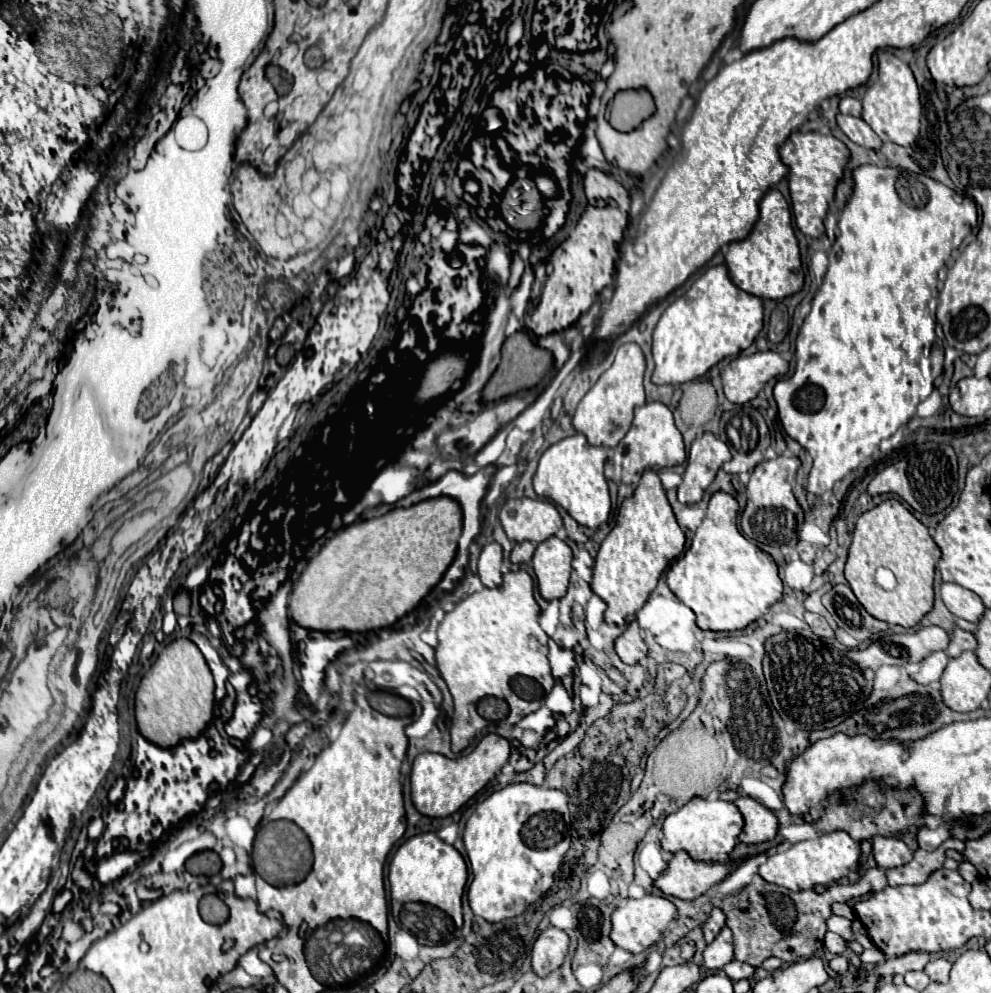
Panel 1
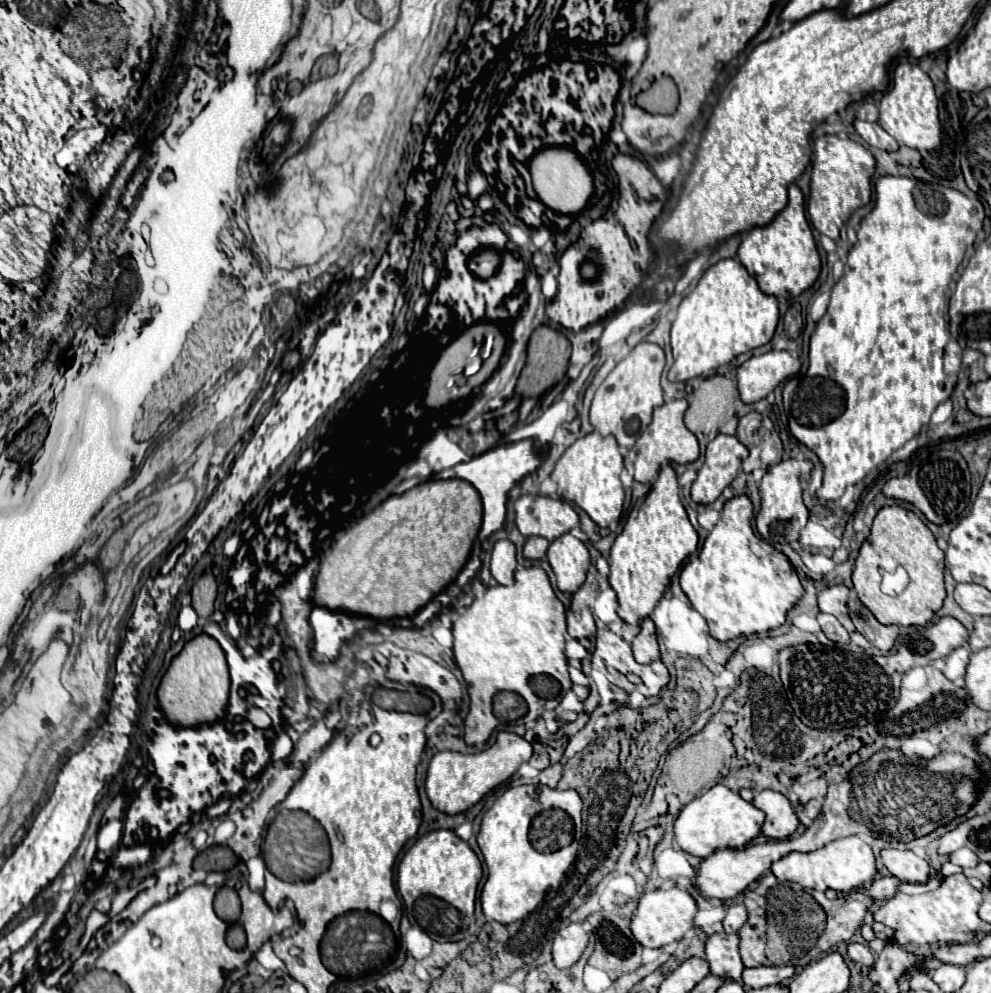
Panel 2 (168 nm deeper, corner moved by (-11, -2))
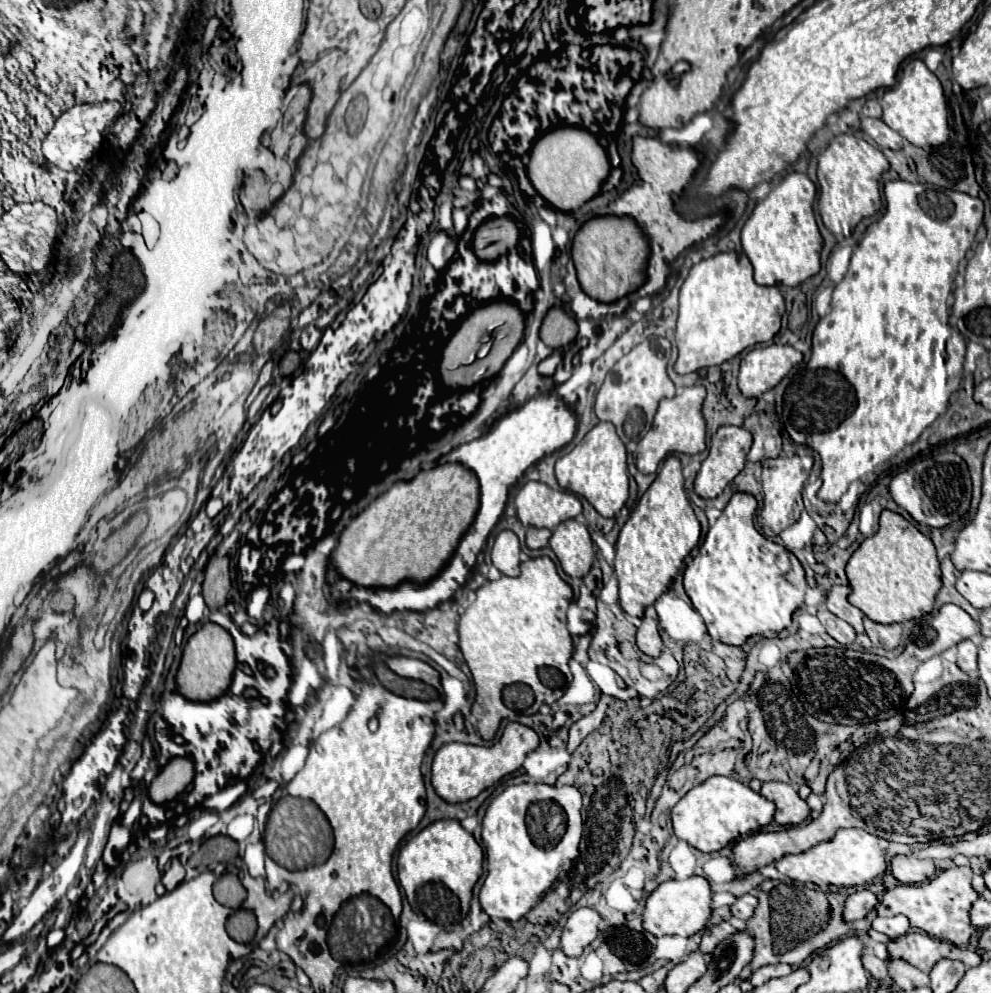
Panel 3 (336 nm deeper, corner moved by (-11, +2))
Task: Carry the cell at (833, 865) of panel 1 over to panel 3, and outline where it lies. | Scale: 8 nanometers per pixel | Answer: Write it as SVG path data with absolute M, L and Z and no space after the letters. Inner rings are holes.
M849 828L849 830L839 830L833 840L821 842L809 848L807 852L783 856L781 860L775 862L775 866L781 874L803 884L811 882L819 888L825 888L829 884L835 884L837 888L855 888L855 886L865 886L877 876L885 874L887 864L883 852L885 848L879 836L869 834L861 828Z

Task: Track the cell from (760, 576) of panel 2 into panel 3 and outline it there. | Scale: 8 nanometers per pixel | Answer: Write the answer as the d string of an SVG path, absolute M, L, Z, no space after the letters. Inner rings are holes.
M733 494L719 520L709 528L699 556L687 564L683 578L685 592L703 616L711 638L729 646L741 646L755 634L785 630L793 612L803 604L807 588L801 562L755 530L757 506L751 494Z

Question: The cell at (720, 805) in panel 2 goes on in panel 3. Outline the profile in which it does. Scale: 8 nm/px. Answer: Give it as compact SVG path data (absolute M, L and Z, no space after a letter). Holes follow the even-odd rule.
M711 776L703 784L691 788L671 810L673 830L679 840L685 840L701 852L717 852L727 844L745 838L751 832L767 826L773 820L775 804L753 792L747 784L729 776Z

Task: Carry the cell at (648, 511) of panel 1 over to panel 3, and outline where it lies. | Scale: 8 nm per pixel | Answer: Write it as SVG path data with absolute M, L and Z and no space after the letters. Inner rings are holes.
M669 456L619 532L613 568L617 572L619 604L630 616L642 618L645 609L669 590L685 556L699 542L701 526L687 500L683 482L679 458Z

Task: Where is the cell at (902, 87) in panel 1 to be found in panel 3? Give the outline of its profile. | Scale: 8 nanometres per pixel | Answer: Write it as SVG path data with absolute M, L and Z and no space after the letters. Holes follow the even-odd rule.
M911 60L903 72L899 82L885 92L881 98L883 106L883 122L899 132L903 138L907 138L913 146L919 146L924 150L931 150L935 146L941 146L949 140L949 122L947 122L947 100L943 96L941 82L937 76L925 66L923 60Z

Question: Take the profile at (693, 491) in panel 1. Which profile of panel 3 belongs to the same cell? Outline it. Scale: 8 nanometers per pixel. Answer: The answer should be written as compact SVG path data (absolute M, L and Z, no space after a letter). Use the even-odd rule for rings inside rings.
M721 426L711 438L709 456L703 460L695 478L695 492L705 500L717 498L743 470L751 442L751 434L745 428Z

